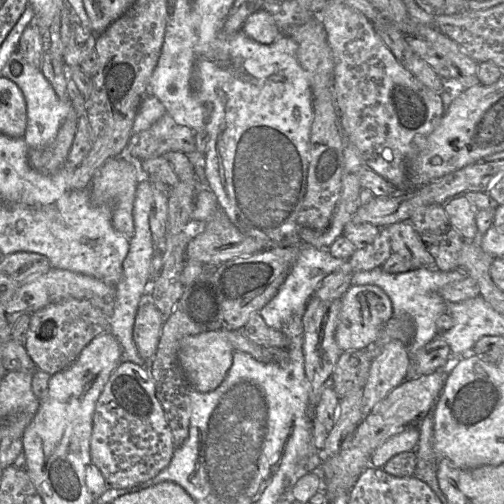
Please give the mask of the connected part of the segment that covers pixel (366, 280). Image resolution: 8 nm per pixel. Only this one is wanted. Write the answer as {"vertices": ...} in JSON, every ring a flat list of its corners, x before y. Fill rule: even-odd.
{"vertices":[[381,267,371,270,359,271,352,275,351,284,371,284,380,287,390,298,393,315,408,315,415,324,415,334,412,340,406,345,409,355,417,352,437,335,436,321,445,313,447,302,440,295,443,286,462,280,465,273,459,269,441,271,434,267,419,267,405,272,389,273]]}

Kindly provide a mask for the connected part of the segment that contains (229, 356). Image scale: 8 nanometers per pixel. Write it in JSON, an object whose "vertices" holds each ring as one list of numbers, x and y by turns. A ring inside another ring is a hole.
{"vertices":[[221,331,185,337,178,360,190,387,206,393,224,380,233,360,233,348]]}

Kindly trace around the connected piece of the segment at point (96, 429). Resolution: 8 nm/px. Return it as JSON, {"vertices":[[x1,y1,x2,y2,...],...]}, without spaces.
{"vertices":[[122,360,110,375,95,406,90,457,109,487,130,488,157,476,172,459,175,446,164,411,155,395,155,384,148,366]]}

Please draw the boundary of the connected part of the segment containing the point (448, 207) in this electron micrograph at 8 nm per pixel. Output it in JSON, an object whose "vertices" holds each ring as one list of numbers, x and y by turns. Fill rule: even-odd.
{"vertices":[[465,195,448,199,443,207,449,221,464,240,478,241,480,234,475,221,477,208]]}

